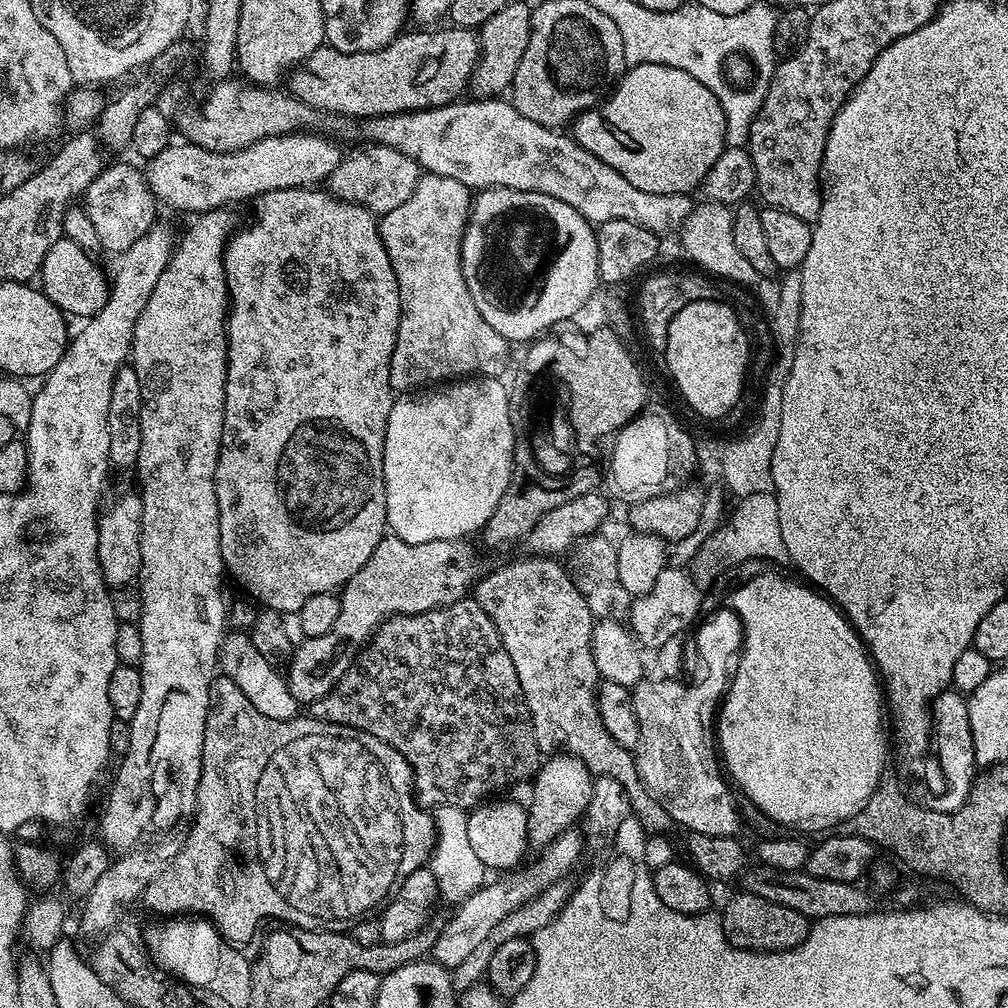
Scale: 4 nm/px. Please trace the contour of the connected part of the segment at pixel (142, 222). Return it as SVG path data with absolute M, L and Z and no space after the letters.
M109 163L94 182L90 182L87 192L82 196L82 207L94 224L95 233L105 253L125 252L146 230L157 223L156 208L158 201L144 180L139 167L131 168L128 164Z

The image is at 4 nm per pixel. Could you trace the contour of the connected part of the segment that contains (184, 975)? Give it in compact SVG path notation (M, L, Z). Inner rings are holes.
M181 914L168 919L156 918L153 921L153 924L145 926L144 940L142 939L149 960L193 990L208 988L217 974L219 955L225 950L216 925L207 918L197 918L192 914Z

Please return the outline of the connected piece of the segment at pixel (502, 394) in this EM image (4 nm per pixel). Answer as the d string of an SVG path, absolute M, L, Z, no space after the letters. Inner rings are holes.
M476 376L475 378L456 378L427 390L416 390L411 394L393 399L390 418L386 422L384 439L384 485L386 486L386 514L391 535L402 538L402 542L434 542L435 540L458 540L471 537L471 532L479 533L491 515L498 510L498 502L506 494L506 488L512 480L514 442L516 428L512 424L514 404L509 389L503 379L495 376Z

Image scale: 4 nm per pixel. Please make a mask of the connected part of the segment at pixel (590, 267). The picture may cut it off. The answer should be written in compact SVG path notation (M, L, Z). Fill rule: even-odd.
M485 188L475 193L472 202L472 213L468 215L468 225L464 228L462 238L462 274L466 278L466 286L470 290L470 298L474 298L474 306L478 306L478 314L502 334L510 342L526 340L532 342L537 339L547 328L560 324L563 320L571 321L576 311L582 306L592 292L595 292L601 283L598 270L598 242L596 241L596 228L574 210L574 206L566 206L566 202L558 202L558 198L550 198L550 194L538 194L526 190L514 190L513 188Z

